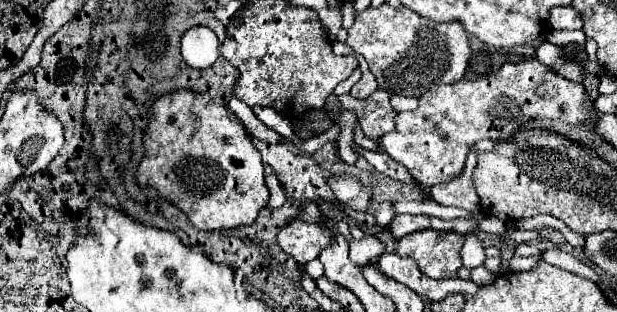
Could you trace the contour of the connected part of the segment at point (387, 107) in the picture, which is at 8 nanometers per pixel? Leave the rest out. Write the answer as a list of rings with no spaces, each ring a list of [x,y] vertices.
[[[377,89],[371,99],[353,99],[351,95],[339,97],[341,107],[353,111],[361,119],[363,133],[371,137],[373,141],[379,141],[383,133],[395,129],[395,117],[397,111],[389,103],[389,93],[383,89]]]

